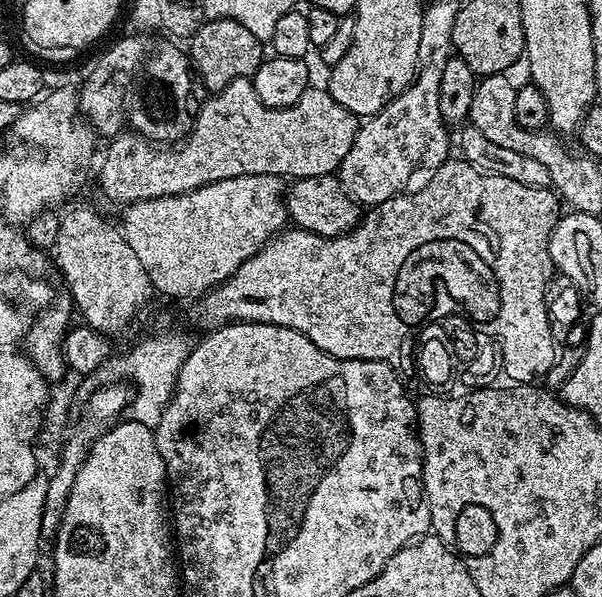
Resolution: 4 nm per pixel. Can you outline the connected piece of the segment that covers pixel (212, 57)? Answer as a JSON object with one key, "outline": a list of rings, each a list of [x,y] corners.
{"outline":[[[211,18],[196,30],[187,42],[187,53],[200,85],[216,92],[227,88],[231,80],[252,79],[263,61],[263,43],[248,28],[230,18]]]}

